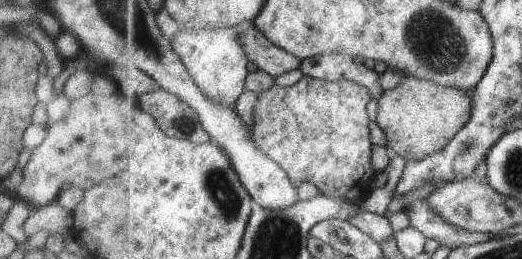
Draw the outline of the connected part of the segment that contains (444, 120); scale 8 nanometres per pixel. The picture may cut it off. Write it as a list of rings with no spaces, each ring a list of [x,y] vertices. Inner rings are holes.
[[[403,75],[393,89],[385,90],[378,99],[375,121],[385,132],[388,151],[403,156],[408,162],[414,162],[443,150],[471,118],[471,93]]]

